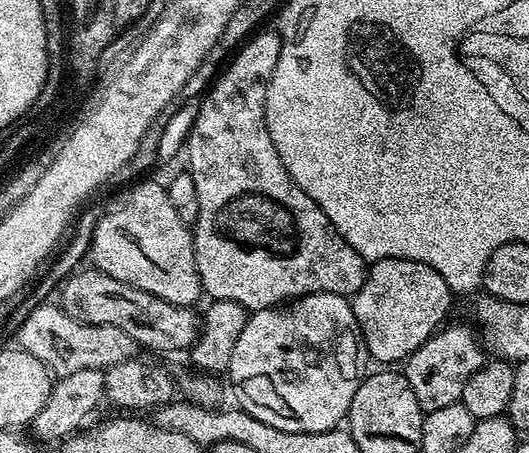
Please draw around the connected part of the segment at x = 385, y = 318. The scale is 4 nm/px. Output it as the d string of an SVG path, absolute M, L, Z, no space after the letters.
M386 258L377 260L367 269L362 286L351 297L354 318L358 322L360 332L364 336L364 344L368 347L369 357L380 366L396 366L407 361L424 343L432 337L445 323L444 315L452 308L454 293L446 286L446 278L438 274L438 270L430 270L422 262L403 260L402 258Z

